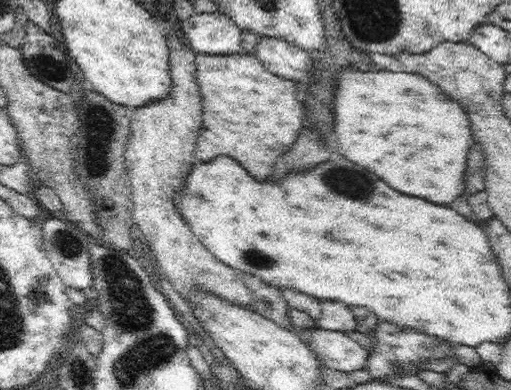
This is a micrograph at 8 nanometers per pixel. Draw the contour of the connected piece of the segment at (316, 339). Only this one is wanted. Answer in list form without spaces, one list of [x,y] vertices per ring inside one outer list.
[[[311,329],[309,345],[318,361],[332,370],[350,372],[364,368],[367,363],[369,351],[342,331]]]

